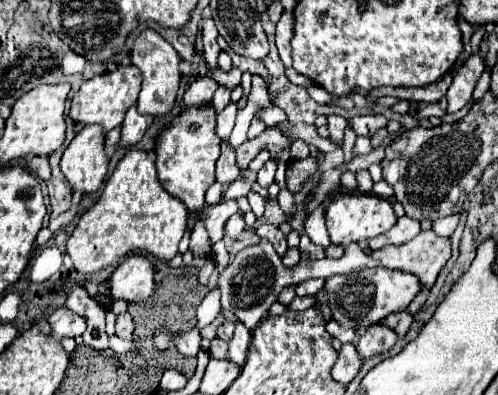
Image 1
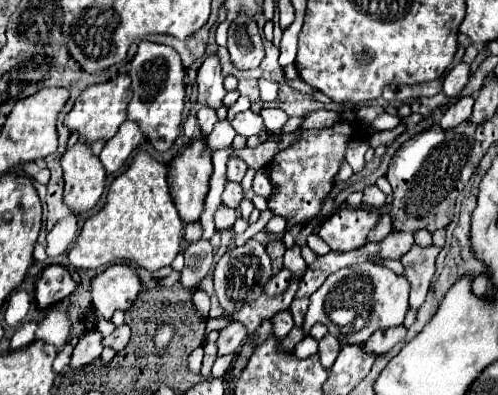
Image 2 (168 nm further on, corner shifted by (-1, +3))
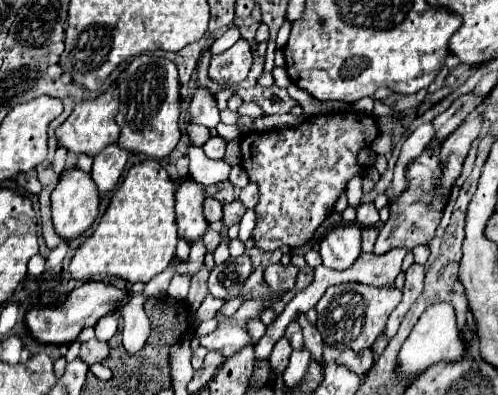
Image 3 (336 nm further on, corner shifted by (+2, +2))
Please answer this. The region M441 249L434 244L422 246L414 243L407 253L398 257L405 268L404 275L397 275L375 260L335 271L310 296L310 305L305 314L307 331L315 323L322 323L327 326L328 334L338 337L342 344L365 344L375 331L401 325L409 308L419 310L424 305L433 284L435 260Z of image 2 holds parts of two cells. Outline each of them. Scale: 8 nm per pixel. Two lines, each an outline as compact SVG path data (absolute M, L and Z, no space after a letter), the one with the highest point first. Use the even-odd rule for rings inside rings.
M414 243L407 253L398 257L398 261L405 268L404 277L411 284L409 305L414 310L419 310L425 303L430 286L433 284L435 260L441 249L434 244L422 246Z
M375 260L356 263L344 269L335 271L327 277L323 285L310 296L310 305L305 314L305 327L307 331L315 325L322 323L327 326L328 334L338 337L342 344L365 344L377 330L386 330L401 325L405 313L410 308L409 296L411 284L404 275L397 275L387 267L376 263Z

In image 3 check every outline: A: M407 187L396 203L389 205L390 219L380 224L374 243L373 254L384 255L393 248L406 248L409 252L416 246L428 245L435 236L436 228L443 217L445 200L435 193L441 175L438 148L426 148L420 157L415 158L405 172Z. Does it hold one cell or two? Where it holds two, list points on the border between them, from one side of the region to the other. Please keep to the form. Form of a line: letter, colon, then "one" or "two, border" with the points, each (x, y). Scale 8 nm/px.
A: one

